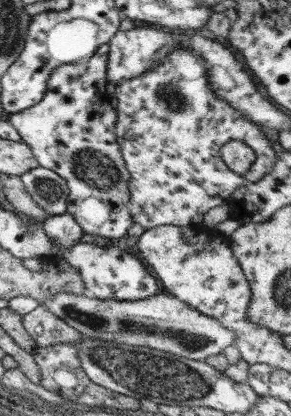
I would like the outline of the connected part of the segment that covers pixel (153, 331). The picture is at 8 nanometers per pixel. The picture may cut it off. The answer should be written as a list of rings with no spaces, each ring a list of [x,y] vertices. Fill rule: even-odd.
[[[63,291],[46,297],[41,305],[84,337],[123,343],[132,349],[153,348],[180,355],[185,360],[204,360],[222,353],[229,345],[236,345],[237,334],[233,330],[223,327],[218,319],[206,316],[170,294],[155,294],[137,301],[117,301]]]

